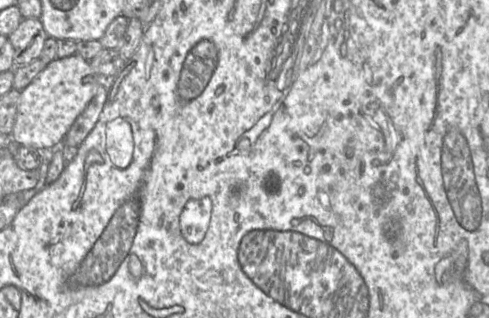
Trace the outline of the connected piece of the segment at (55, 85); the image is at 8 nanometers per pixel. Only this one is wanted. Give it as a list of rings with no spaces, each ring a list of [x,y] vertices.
[[[78,54],[51,61],[27,87],[21,90],[16,119],[10,134],[11,141],[17,145],[35,149],[56,149],[60,147],[74,121],[96,95],[103,79],[105,78],[92,69],[89,61]]]

